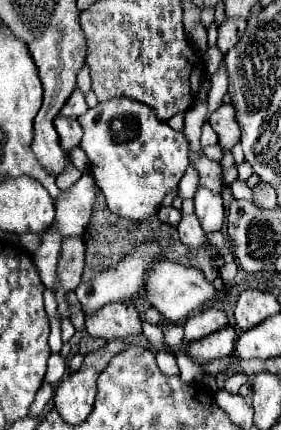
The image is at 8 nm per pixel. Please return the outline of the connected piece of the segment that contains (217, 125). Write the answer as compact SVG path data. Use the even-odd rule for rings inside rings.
M231 103L219 105L219 109L207 119L207 123L213 127L213 131L219 137L219 145L225 151L231 151L233 145L239 141L239 125L235 121L235 109Z

